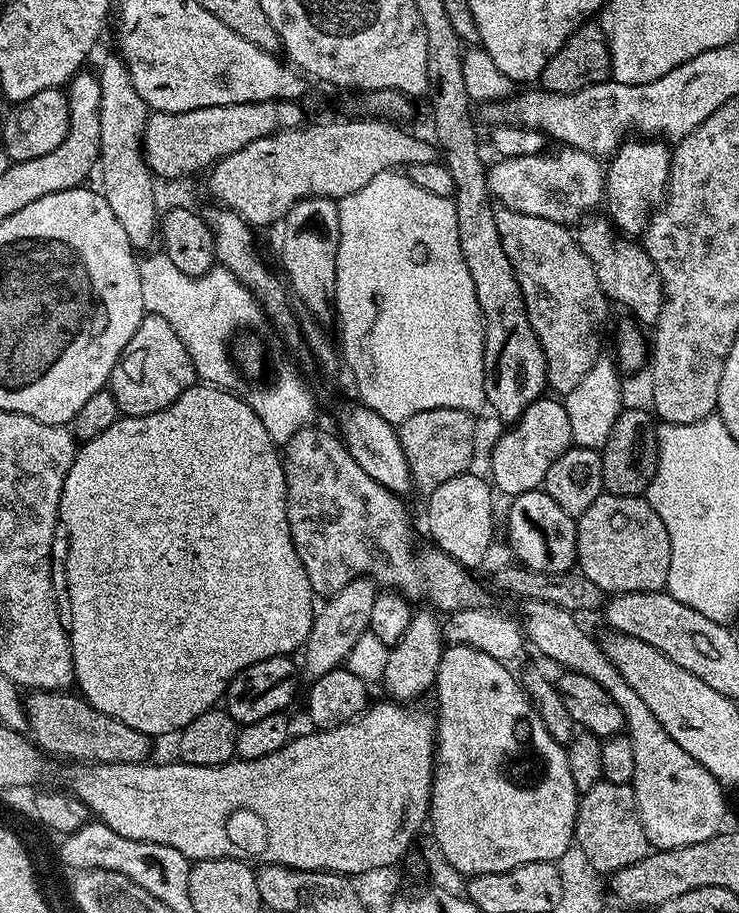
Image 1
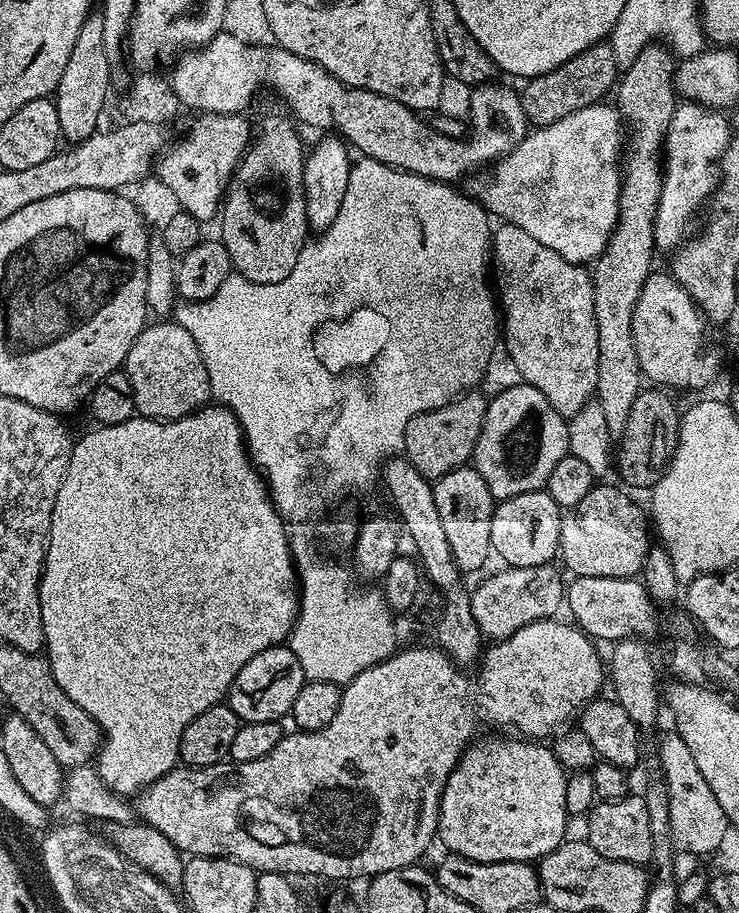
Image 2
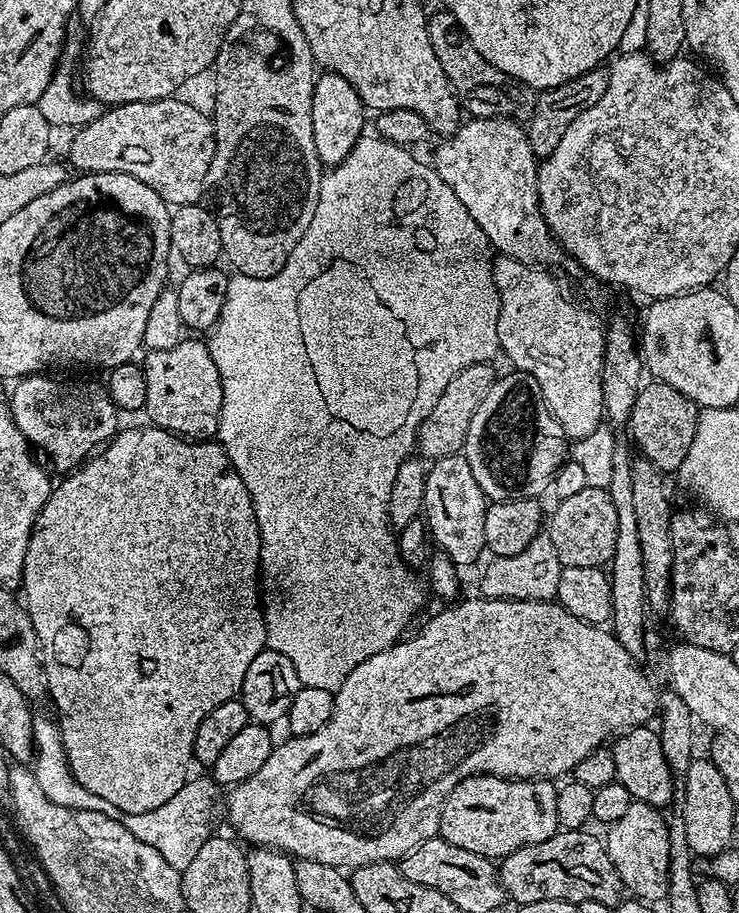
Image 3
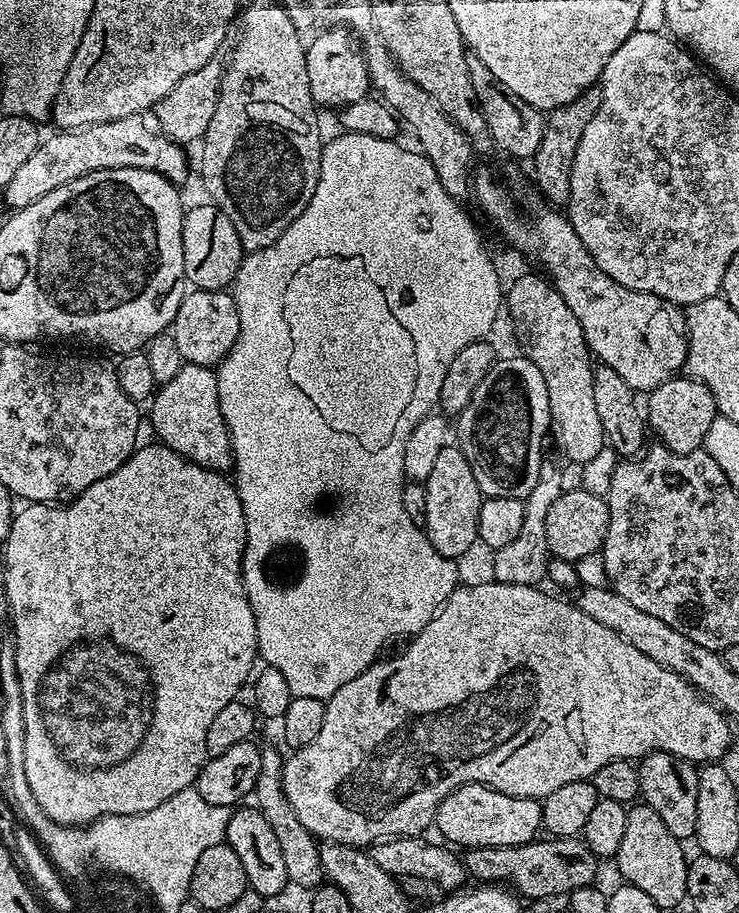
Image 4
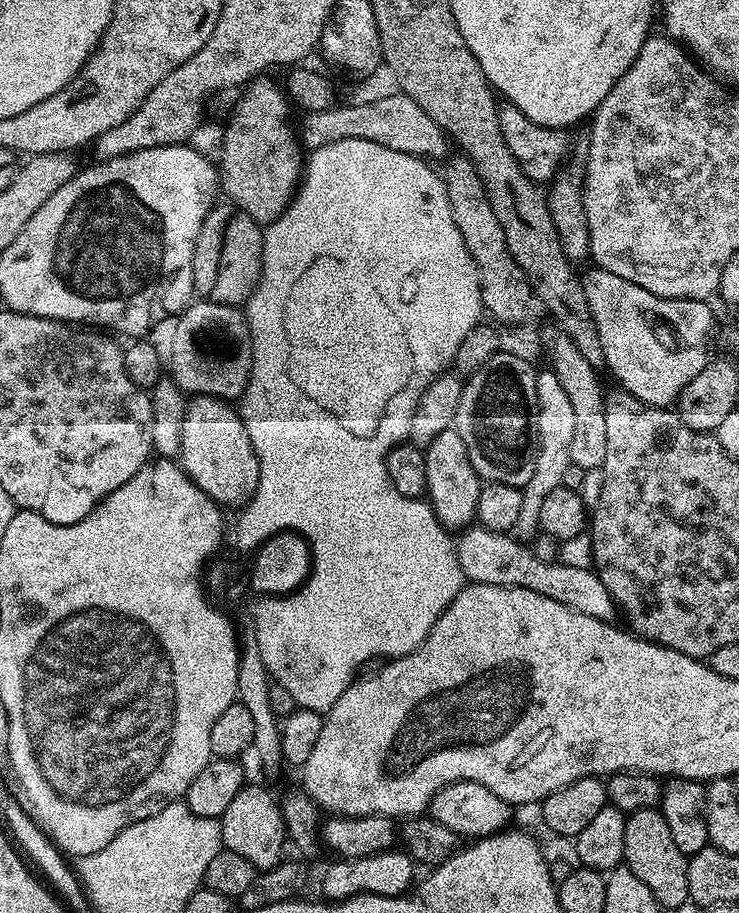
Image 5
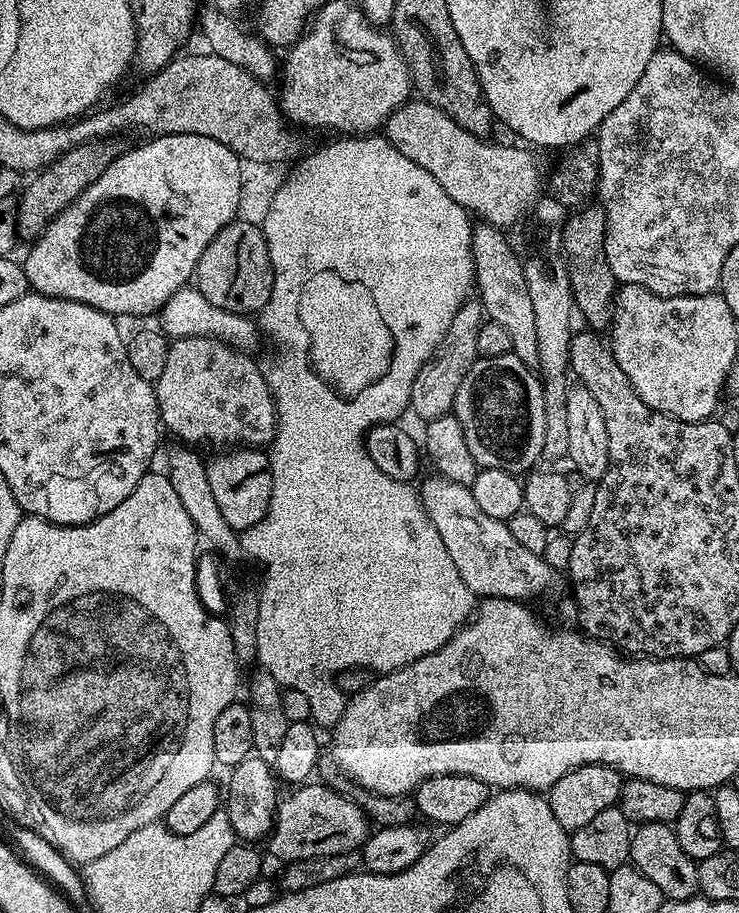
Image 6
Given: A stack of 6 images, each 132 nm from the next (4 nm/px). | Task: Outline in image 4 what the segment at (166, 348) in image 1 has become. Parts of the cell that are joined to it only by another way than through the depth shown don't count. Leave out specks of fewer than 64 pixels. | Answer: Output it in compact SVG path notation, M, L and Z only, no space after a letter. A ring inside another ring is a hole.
M181 363L170 382L157 387L151 401L155 439L182 458L212 472L227 473L233 467L232 443L218 402L218 382L212 368Z

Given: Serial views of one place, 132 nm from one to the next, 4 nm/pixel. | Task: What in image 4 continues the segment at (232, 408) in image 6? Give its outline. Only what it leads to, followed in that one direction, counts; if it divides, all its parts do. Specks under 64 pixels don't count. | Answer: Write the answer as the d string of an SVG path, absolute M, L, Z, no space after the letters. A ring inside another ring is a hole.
M200 288L185 291L170 329L174 342L178 342L181 361L201 364L207 368L218 366L224 361L226 354L230 354L239 333L238 306L231 291Z

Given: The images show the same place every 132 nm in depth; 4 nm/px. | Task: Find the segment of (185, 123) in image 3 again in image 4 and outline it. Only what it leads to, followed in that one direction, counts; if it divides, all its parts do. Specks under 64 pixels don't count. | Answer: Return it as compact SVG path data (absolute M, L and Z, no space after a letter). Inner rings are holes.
M143 115L114 118L114 122L98 122L71 130L56 130L53 136L45 135L38 150L30 154L29 160L2 189L2 196L9 204L9 209L30 206L30 202L38 202L42 194L50 194L50 190L58 190L58 186L66 186L66 182L74 182L74 178L82 178L107 168L154 170L172 184L183 185L183 180L188 176L188 156L184 153L187 151L151 123L148 125L144 119Z

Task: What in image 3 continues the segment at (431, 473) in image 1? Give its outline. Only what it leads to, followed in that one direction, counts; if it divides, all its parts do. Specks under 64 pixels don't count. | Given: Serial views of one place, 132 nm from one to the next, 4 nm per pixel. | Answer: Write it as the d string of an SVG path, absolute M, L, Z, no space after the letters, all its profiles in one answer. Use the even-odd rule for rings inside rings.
M491 363L466 366L466 370L454 374L454 378L450 378L450 386L446 386L442 398L438 398L437 404L434 405L434 410L430 410L430 414L426 414L426 418L416 429L416 448L425 461L431 462L438 458L458 456L463 453L466 430L470 430L474 410L478 410L478 406L482 406L482 398L486 398L486 394L490 394L490 386L494 386L494 382L498 378L498 372L495 372L492 367Z

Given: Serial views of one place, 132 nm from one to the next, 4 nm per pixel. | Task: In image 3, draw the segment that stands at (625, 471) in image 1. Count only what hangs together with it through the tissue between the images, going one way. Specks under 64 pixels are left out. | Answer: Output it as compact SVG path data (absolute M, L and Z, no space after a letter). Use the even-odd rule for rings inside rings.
M657 380L648 383L641 387L635 399L626 428L631 443L637 449L640 447L638 452L641 457L648 459L665 474L675 473L682 466L686 454L690 454L690 442L694 442L694 430L698 426L701 409L666 383Z

